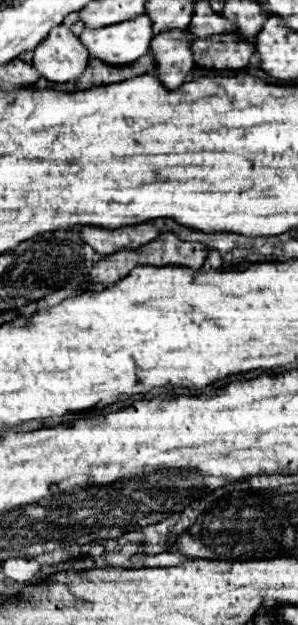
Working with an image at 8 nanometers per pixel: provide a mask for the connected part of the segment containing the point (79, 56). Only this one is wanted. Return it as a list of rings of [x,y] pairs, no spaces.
[[[60,24],[60,26],[52,28],[48,38],[36,46],[32,62],[34,62],[34,68],[38,70],[40,76],[44,76],[52,82],[70,82],[70,80],[76,80],[86,70],[88,60],[90,60],[90,54],[84,48],[84,44],[80,42],[80,38],[68,26]]]

